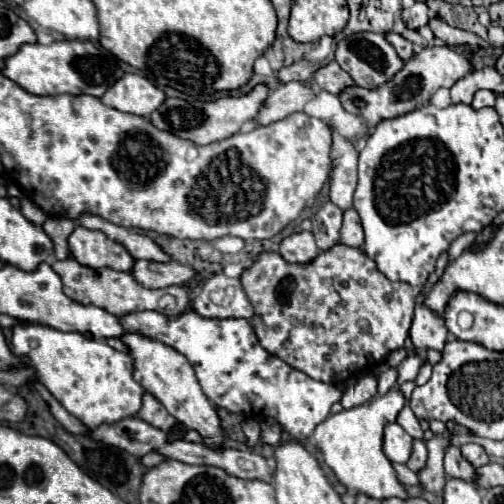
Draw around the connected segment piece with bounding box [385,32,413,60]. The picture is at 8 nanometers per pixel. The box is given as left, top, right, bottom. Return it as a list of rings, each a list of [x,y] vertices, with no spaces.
[[[385,32],[385,40],[389,40],[389,44],[393,44],[395,52],[403,58],[409,60],[413,56],[413,44],[409,40],[405,40],[403,36],[395,34],[395,32]]]

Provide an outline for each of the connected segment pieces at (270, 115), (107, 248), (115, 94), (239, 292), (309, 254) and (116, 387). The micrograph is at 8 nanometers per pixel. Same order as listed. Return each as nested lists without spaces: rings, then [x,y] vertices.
[[[287,82],[275,90],[271,90],[269,98],[265,100],[257,120],[259,124],[277,122],[289,114],[301,112],[303,106],[315,98],[315,90],[301,82]]]
[[[75,226],[75,230],[67,238],[67,244],[69,254],[83,266],[113,268],[121,272],[129,272],[133,266],[133,258],[129,256],[129,252],[99,230]]]
[[[125,74],[103,94],[101,100],[111,108],[129,114],[149,116],[165,102],[165,98],[167,98],[165,92],[155,84],[151,84],[145,76]]]
[[[213,274],[201,284],[201,292],[193,298],[193,310],[203,318],[253,316],[253,306],[241,288],[241,282],[223,274]]]
[[[295,232],[281,240],[279,254],[287,262],[311,262],[319,254],[319,248],[311,232]]]
[[[17,322],[11,328],[9,344],[15,354],[29,358],[45,388],[87,428],[97,428],[103,422],[113,424],[139,412],[145,390],[133,380],[133,360],[129,354],[107,346],[107,342],[85,338],[79,332],[59,332],[43,324]]]

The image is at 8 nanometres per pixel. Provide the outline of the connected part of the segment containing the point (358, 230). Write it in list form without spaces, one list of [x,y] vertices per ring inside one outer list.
[[[349,208],[343,212],[341,242],[347,246],[355,246],[355,248],[361,248],[361,244],[363,244],[363,228],[361,228],[355,208]]]

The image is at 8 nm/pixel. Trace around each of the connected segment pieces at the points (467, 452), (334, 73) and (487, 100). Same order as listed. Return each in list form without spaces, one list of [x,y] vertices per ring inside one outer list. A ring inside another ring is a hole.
[[[463,444],[463,446],[461,446],[461,454],[463,454],[463,458],[469,460],[475,468],[489,462],[489,456],[485,454],[485,450],[483,450],[479,444]]]
[[[333,60],[321,68],[315,70],[313,74],[313,84],[317,84],[319,88],[331,92],[331,94],[339,94],[343,88],[351,86],[353,80],[351,76]]]
[[[477,90],[471,102],[471,106],[477,110],[483,106],[493,106],[493,104],[495,104],[495,92],[489,92],[489,90]]]

